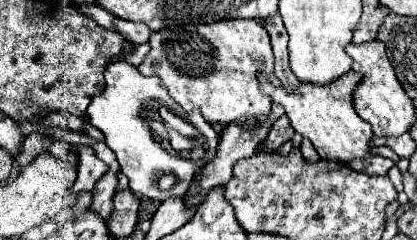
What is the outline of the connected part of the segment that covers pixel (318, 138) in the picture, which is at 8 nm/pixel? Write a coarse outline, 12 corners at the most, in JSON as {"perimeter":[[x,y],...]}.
{"perimeter":[[359,72],[329,86],[273,88],[295,132],[321,160],[373,156],[353,108]]}

